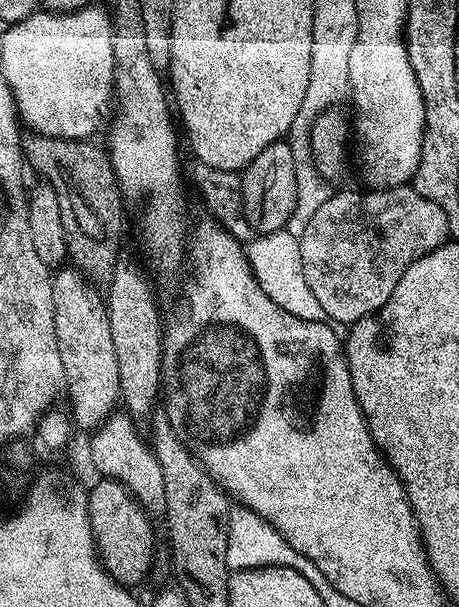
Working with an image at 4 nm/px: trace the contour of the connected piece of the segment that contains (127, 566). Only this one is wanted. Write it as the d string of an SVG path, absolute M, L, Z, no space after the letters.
M105 477L97 480L99 483L95 487L91 486L88 491L88 517L92 525L94 534L94 546L98 549L98 557L102 561L106 572L127 589L138 589L138 586L146 579L146 574L150 571L150 566L154 563L154 527L151 516L145 507L132 497L130 490L118 483L114 479Z

